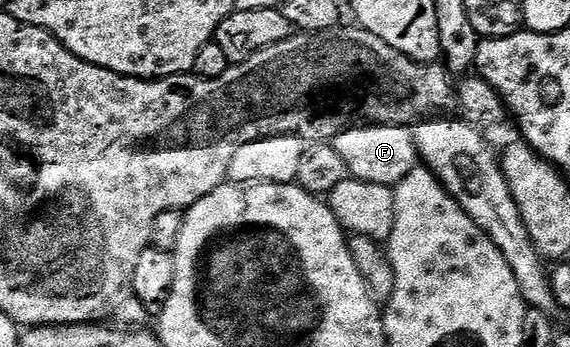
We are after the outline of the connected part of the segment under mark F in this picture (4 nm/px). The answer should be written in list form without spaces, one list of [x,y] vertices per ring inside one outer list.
[[[376,124],[350,126],[349,129],[344,130],[338,138],[333,139],[331,145],[339,152],[343,164],[347,164],[347,168],[352,177],[365,180],[371,184],[383,184],[384,186],[396,187],[397,183],[402,182],[419,162],[417,149],[413,143],[412,129],[404,126],[379,126]]]

